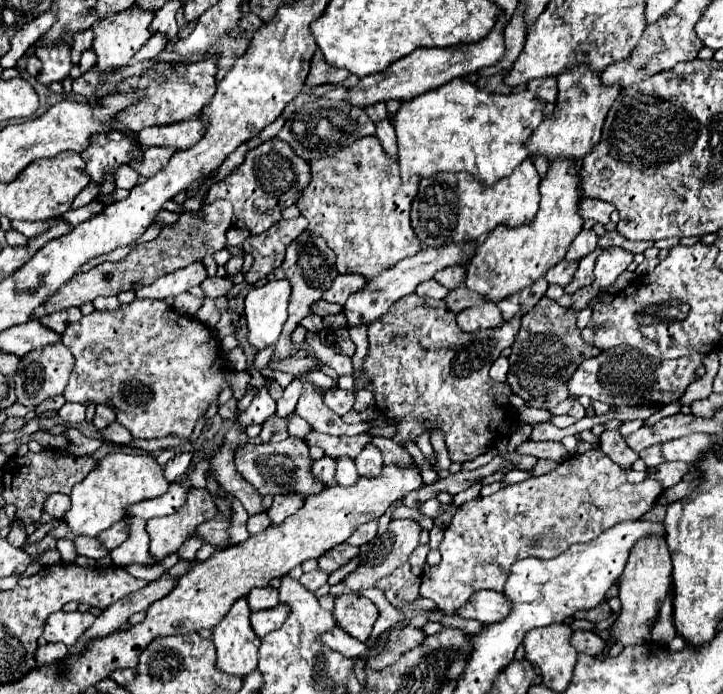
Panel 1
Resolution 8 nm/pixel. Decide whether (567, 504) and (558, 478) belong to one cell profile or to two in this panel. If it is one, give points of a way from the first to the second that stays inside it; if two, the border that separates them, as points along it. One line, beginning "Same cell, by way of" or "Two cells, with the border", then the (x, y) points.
Same cell, by way of (571, 503)

